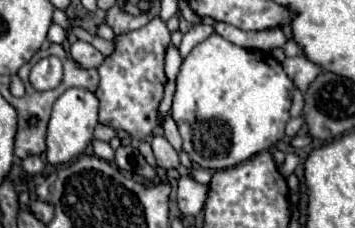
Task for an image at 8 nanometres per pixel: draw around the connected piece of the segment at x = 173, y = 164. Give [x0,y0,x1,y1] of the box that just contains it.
[151,136,179,168]

